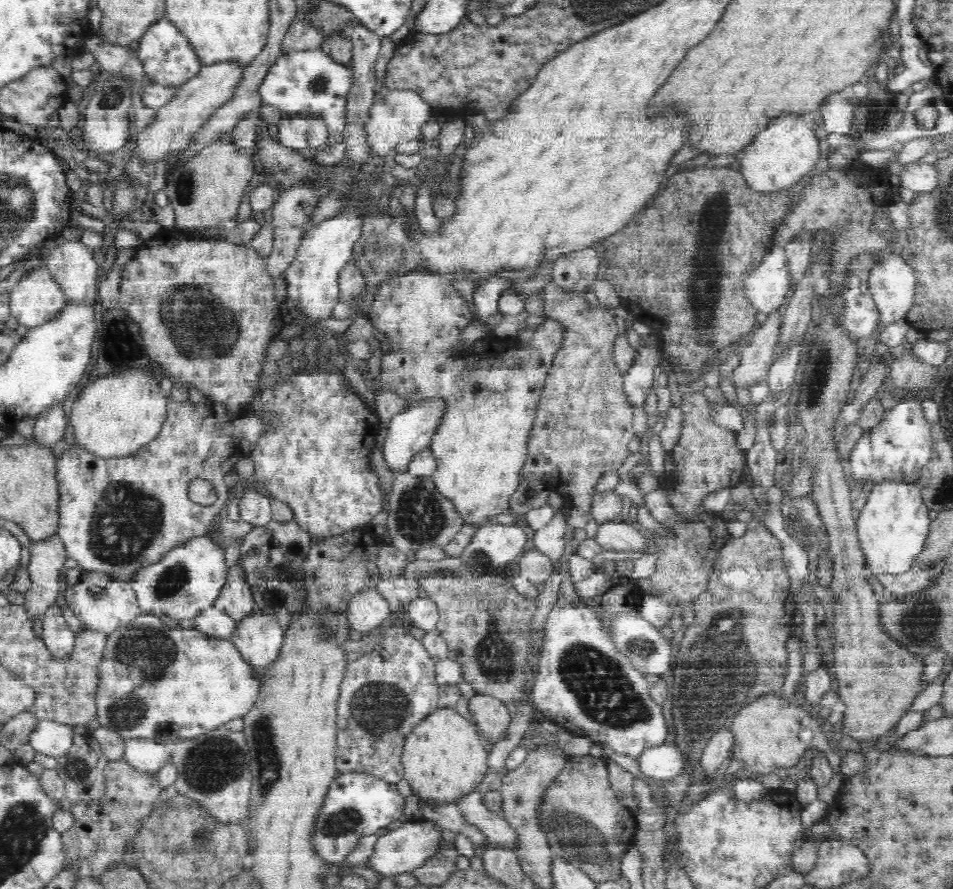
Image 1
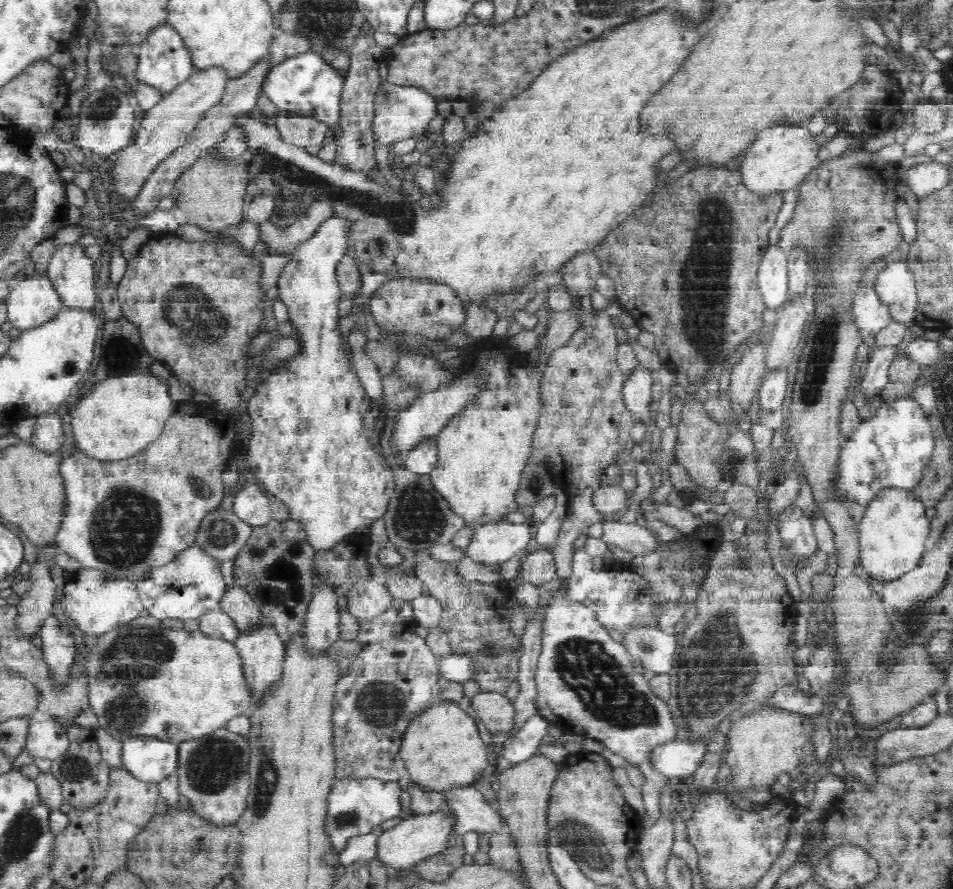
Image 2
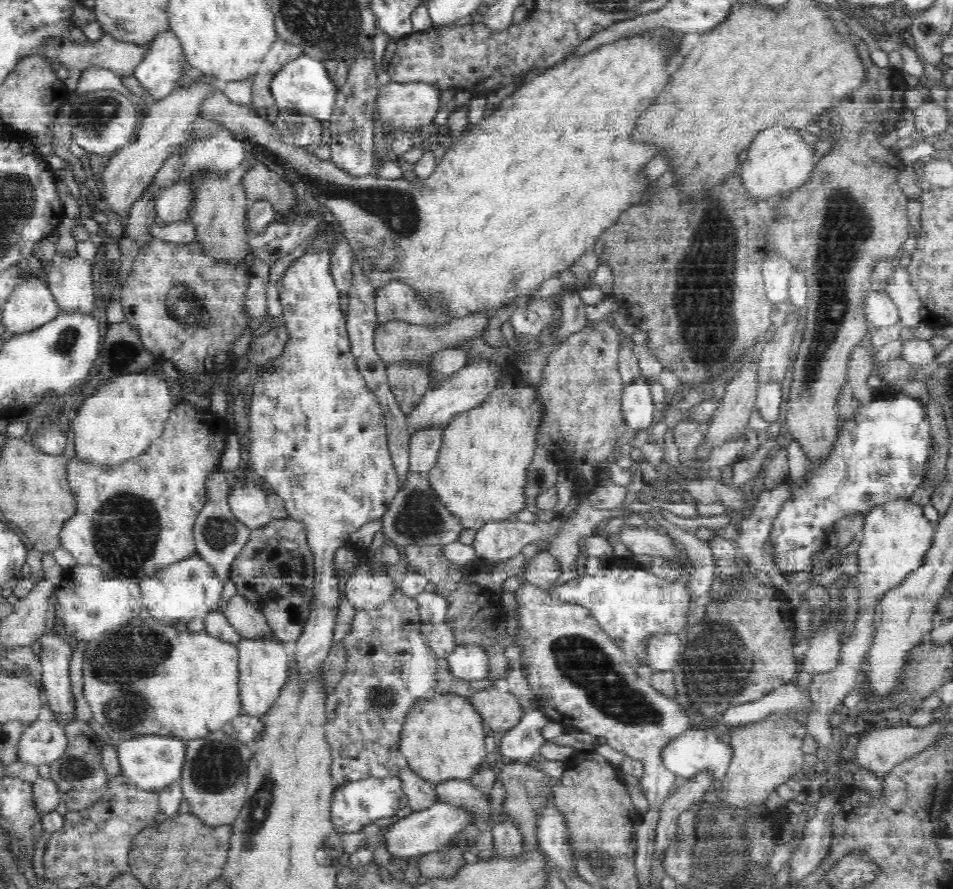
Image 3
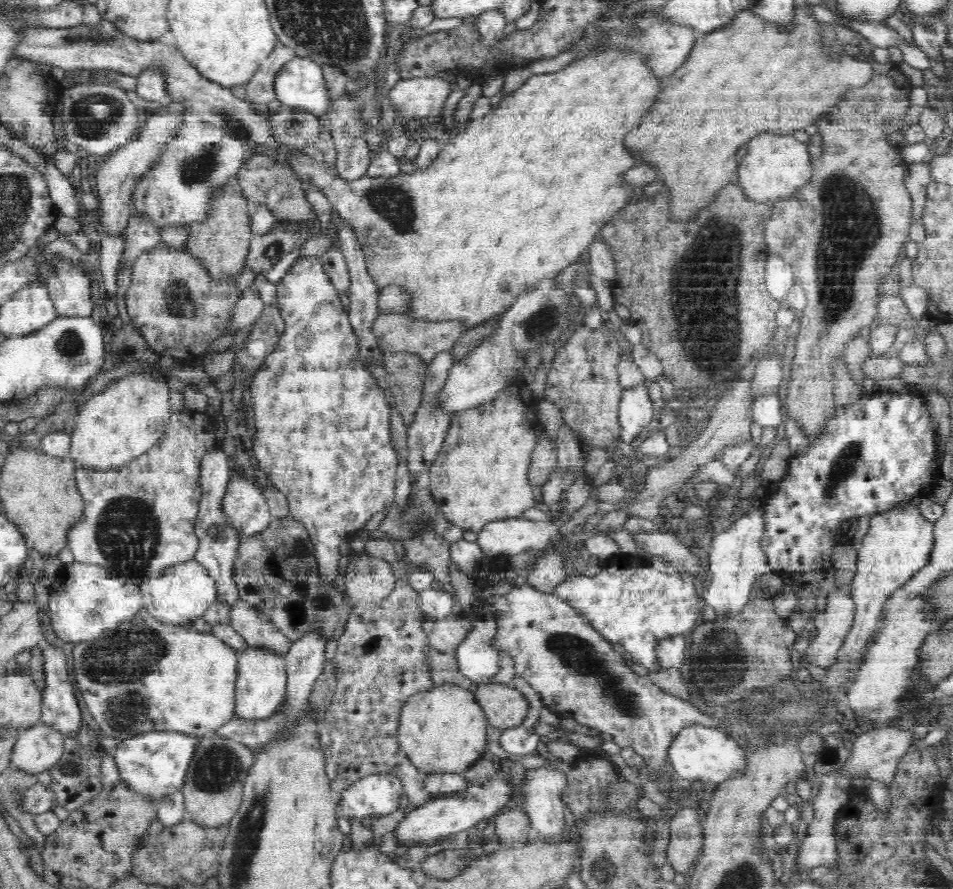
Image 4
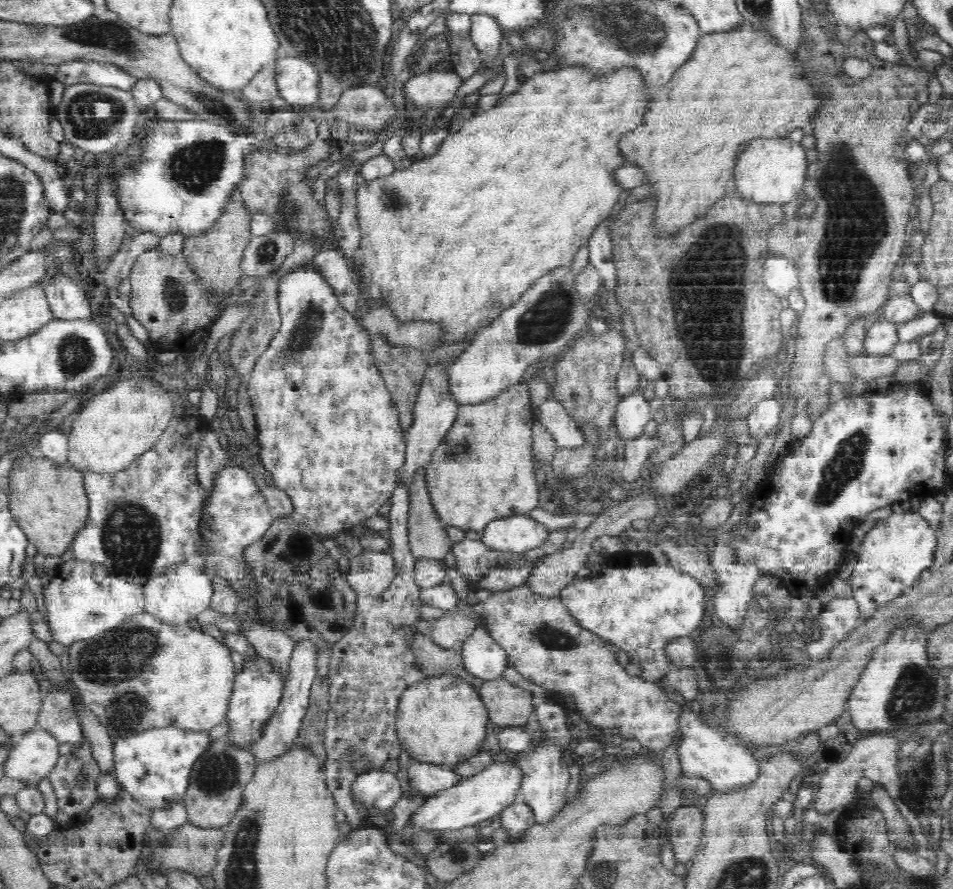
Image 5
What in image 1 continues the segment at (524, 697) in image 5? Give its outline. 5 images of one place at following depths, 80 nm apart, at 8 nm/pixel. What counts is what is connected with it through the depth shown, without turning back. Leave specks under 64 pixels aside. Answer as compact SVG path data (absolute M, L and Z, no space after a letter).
M476 693L473 697L470 697L468 712L473 715L480 728L480 734L483 733L487 739L494 743L507 732L512 720L510 710L506 707L505 701L500 700L496 696L490 696L489 694Z

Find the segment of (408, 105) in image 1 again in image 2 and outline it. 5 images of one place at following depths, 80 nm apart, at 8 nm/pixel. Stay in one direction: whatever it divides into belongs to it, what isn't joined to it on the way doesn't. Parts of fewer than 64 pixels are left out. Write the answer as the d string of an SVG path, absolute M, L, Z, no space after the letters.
M382 83L375 97L375 117L373 127L375 138L386 145L402 138L422 140L430 121L437 115L436 96L417 85Z

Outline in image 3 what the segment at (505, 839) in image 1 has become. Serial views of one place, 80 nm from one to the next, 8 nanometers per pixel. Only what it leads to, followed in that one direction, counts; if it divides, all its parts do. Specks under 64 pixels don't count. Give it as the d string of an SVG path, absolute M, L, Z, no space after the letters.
M444 778L440 782L434 782L434 792L437 800L452 801L454 804L473 805L473 808L481 809L479 820L490 814L490 805L482 799L479 790L466 778Z

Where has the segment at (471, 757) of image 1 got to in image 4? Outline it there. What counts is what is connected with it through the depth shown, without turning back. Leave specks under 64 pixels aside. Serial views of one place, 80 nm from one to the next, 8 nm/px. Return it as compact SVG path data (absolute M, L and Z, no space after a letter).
M455 681L433 684L410 694L400 712L397 739L402 750L421 772L458 772L478 760L487 746L488 718L475 693Z

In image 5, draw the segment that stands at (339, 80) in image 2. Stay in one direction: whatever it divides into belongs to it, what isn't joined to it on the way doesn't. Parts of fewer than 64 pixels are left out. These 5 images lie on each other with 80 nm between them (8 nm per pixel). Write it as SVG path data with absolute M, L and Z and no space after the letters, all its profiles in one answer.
M280 54L274 62L274 78L279 96L291 107L318 104L318 76L314 65L302 58Z

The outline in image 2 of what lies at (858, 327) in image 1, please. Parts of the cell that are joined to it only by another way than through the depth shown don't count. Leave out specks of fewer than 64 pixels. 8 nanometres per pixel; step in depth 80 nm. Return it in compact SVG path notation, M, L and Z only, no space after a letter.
M860 287L855 292L853 315L862 332L877 333L892 321L890 307L872 287Z

